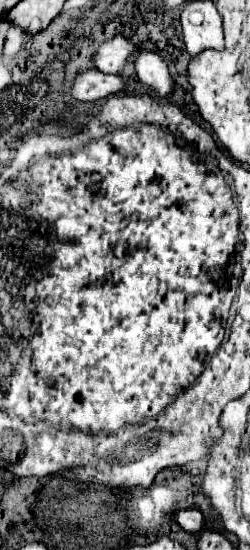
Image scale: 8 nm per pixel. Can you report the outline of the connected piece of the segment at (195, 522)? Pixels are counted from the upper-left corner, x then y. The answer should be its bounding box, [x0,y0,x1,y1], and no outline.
[173,510,203,534]

